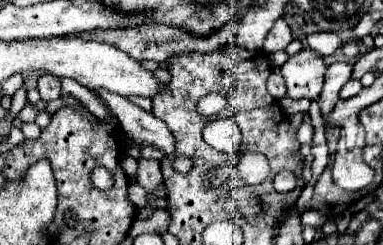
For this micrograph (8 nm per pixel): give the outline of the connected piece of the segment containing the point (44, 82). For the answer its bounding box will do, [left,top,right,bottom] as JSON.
[37,75,61,101]

